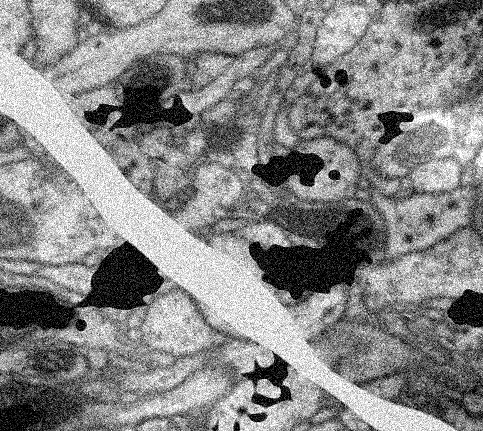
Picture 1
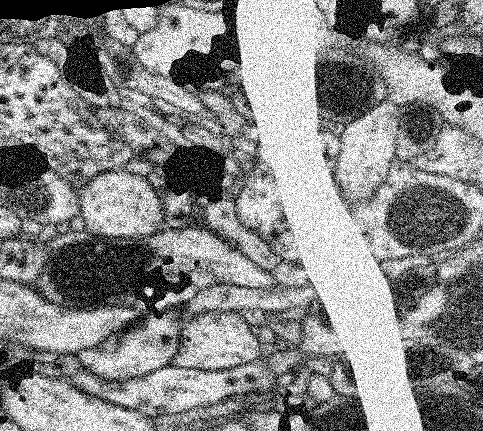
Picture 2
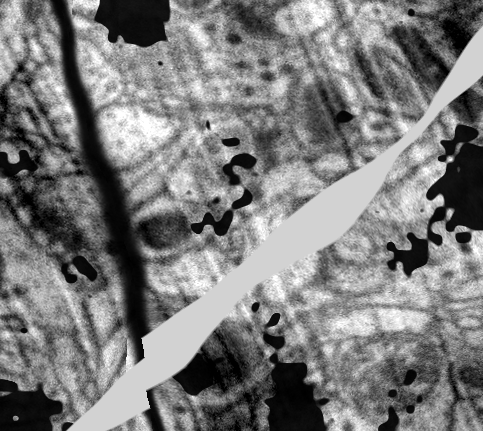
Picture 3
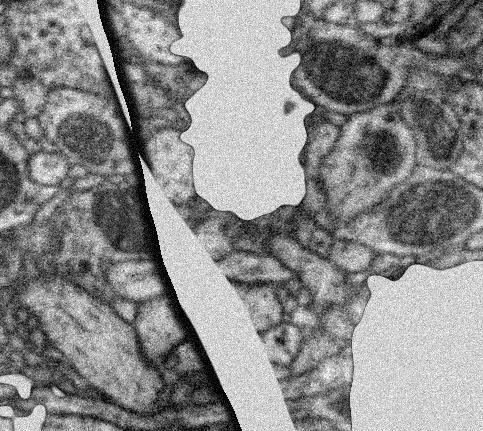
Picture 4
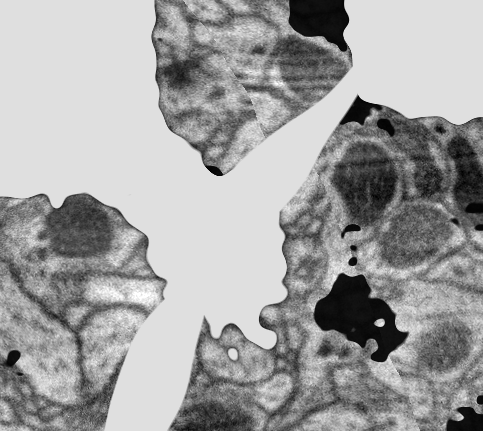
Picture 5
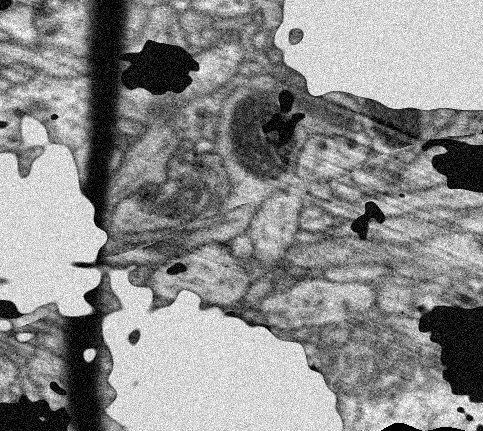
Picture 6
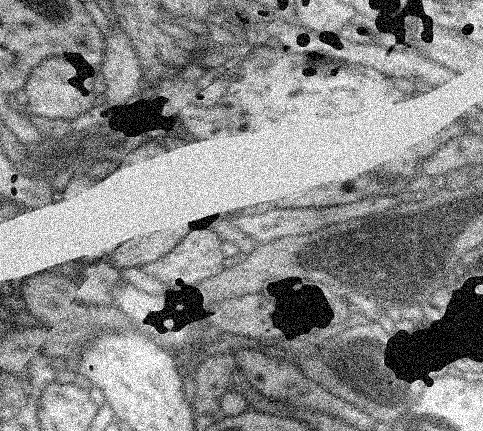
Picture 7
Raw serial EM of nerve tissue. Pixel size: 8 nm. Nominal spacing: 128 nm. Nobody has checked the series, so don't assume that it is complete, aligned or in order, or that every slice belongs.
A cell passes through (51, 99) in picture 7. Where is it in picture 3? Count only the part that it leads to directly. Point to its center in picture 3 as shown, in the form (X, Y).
(121, 135)

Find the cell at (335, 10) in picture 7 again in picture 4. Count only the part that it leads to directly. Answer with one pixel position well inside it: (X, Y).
(376, 151)

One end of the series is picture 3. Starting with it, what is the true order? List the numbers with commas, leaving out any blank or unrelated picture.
3, 6, 5, 4, 2, 1, 7

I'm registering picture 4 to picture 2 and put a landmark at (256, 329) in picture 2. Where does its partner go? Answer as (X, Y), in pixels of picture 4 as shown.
(283, 300)

